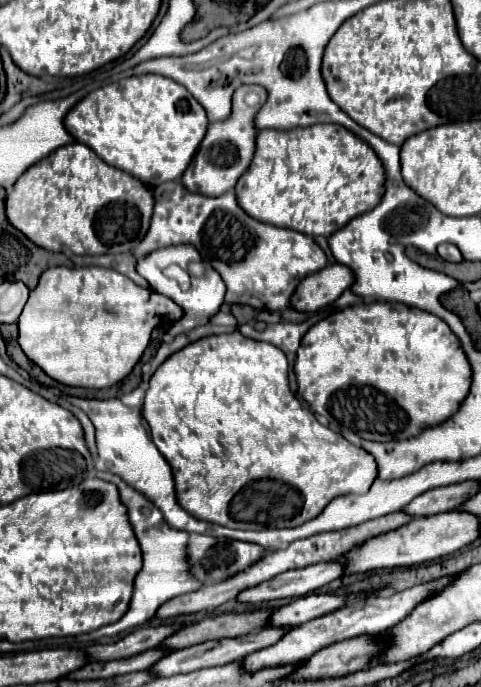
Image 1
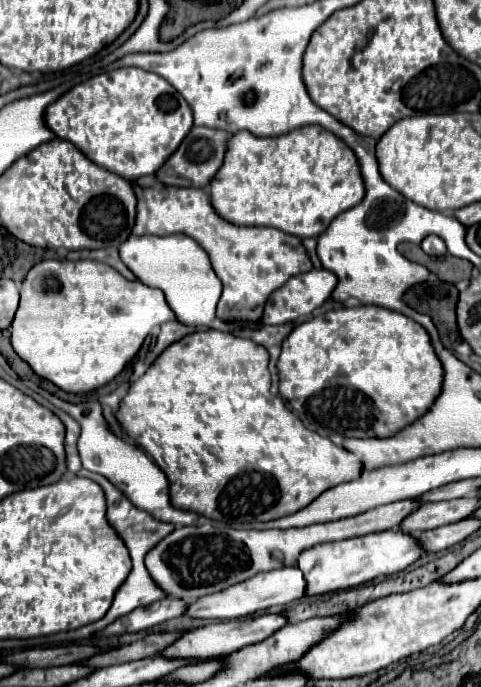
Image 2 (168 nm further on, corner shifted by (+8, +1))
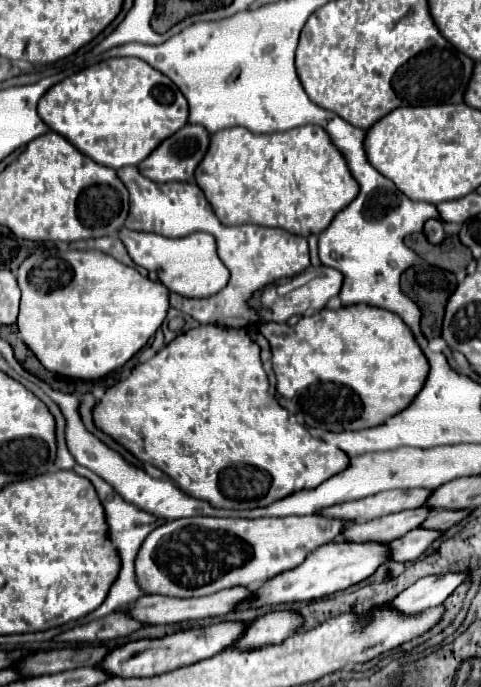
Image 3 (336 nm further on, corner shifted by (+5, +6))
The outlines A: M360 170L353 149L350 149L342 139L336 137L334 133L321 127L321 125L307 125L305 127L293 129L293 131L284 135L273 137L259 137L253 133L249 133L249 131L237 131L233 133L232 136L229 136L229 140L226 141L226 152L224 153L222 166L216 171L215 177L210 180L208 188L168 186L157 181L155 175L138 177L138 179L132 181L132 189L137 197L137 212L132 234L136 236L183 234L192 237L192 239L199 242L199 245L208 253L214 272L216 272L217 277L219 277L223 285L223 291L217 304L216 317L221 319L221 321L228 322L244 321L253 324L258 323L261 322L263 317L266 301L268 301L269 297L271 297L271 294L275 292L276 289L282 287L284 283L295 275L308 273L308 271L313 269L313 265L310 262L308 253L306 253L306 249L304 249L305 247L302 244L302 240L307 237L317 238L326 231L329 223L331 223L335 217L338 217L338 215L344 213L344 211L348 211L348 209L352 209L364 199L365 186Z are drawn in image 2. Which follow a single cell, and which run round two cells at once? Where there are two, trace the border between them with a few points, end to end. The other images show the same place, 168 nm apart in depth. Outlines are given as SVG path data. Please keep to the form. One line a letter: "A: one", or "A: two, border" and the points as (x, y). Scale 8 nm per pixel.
A: two, border (208, 188), (209, 203), (223, 220), (241, 225), (272, 226), (294, 234), (301, 240)

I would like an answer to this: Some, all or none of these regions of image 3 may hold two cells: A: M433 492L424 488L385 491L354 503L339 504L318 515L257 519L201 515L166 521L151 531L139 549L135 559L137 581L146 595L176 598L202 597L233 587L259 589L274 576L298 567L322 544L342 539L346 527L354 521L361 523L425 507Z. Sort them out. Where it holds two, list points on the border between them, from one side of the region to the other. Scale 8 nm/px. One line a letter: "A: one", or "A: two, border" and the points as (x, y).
A: two, border (320, 514), (342, 517), (353, 521)

